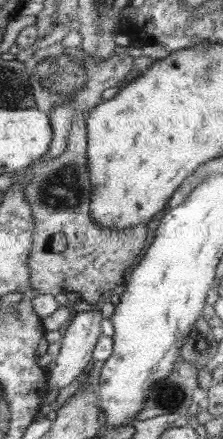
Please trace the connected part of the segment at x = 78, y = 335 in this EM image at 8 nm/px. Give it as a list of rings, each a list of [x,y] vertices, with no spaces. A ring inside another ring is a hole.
[[[108,296],[99,299],[94,304],[93,308],[86,312],[77,312],[74,318],[70,318],[69,321],[62,329],[62,338],[60,339],[61,348],[58,350],[58,355],[53,358],[52,365],[50,366],[48,391],[59,391],[61,388],[66,388],[68,384],[72,384],[74,380],[77,380],[80,373],[88,369],[93,362],[93,350],[96,346],[97,340],[101,337],[100,322],[102,322],[101,307],[109,301]]]

